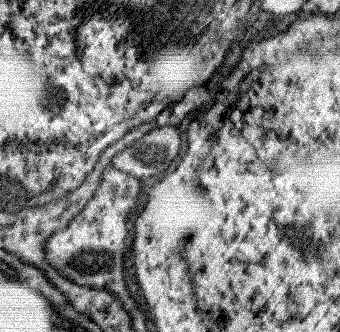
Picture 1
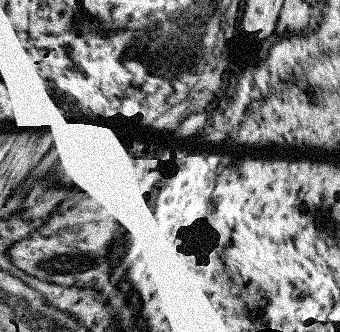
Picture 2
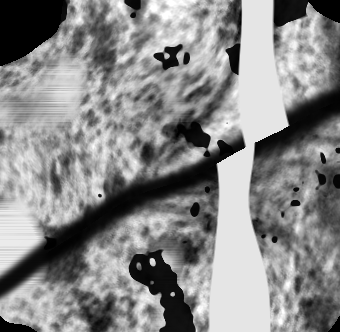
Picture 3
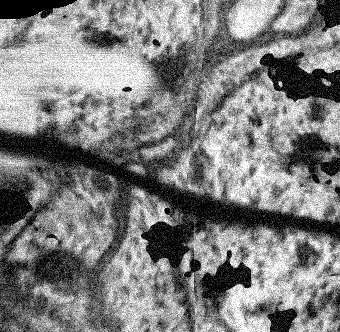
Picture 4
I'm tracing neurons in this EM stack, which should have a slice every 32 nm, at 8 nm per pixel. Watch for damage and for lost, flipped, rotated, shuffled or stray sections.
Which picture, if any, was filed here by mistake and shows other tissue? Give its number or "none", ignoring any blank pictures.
none

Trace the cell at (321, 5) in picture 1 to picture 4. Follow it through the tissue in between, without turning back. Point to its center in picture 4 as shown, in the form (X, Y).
(301, 5)

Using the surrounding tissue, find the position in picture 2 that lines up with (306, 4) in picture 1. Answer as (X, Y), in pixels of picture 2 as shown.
(281, 26)

